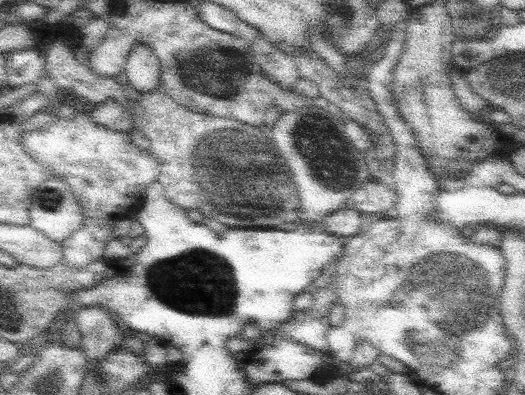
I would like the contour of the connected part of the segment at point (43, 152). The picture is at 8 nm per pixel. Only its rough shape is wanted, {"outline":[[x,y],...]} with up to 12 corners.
{"outline":[[61,108],[25,133],[31,156],[62,178],[84,225],[65,264],[104,257],[114,221],[144,205],[160,163],[130,132]]}

